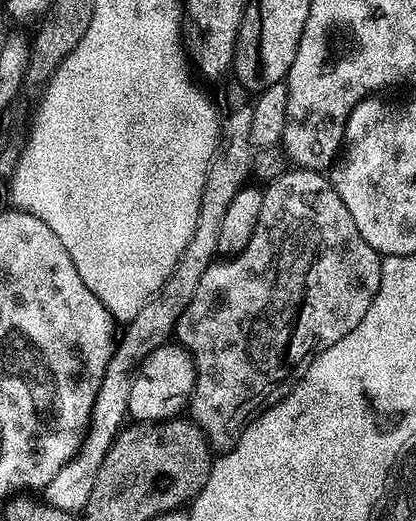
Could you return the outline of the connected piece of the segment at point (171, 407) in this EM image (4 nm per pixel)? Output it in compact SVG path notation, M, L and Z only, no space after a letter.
M177 343L156 347L134 373L132 393L128 395L129 416L134 421L166 421L179 416L190 404L195 379L194 360L187 349Z

